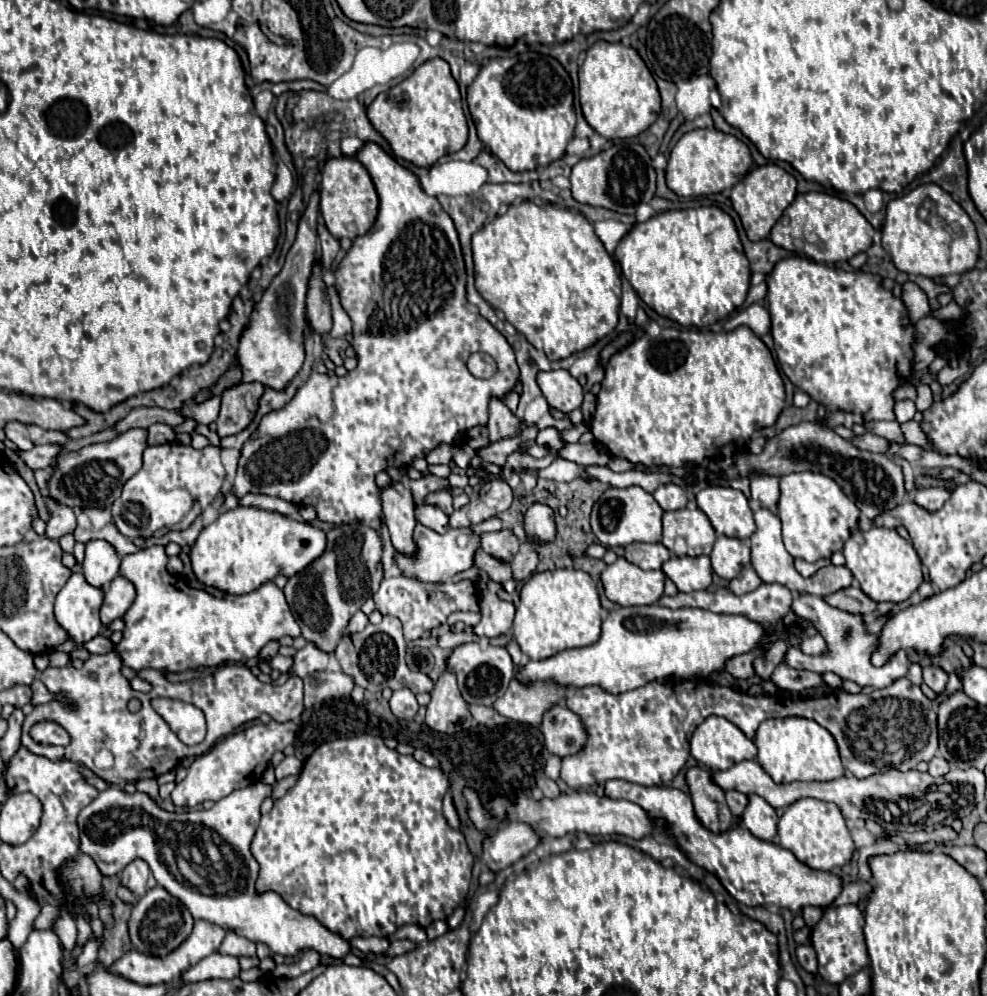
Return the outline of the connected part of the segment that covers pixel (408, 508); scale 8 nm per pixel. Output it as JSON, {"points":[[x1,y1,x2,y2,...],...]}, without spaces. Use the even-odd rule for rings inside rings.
{"points":[[400,482,392,488,382,490,382,512,392,536,392,546,398,554,416,556,418,546,414,544,414,496]]}

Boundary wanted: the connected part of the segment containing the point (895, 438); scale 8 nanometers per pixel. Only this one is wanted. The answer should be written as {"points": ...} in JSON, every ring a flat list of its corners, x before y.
{"points":[[896,420,892,422,868,422,866,428,878,436,884,436,888,438,890,442,896,442,896,444,908,444,902,430,900,430,900,424]]}

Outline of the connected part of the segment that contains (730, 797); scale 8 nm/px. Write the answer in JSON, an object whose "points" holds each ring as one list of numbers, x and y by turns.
{"points":[[730,790,730,792,726,792,726,802,728,802,728,808,730,808,732,816,740,816,744,812,744,806,746,806,748,798,746,798,746,794]]}

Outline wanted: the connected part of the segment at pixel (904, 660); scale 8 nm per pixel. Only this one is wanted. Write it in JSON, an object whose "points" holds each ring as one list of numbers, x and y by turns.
{"points":[[796,594,792,600,792,612,800,618,810,620,817,631,823,636,828,644,828,652,822,656,806,656,802,654,798,648,790,648,784,654,784,664,796,670,812,670,812,672,834,672,844,680,852,680,858,686,872,686,872,688,886,688,890,686,894,680,906,676,910,662,904,650,900,650,898,654,894,654,882,668,874,668,870,664,870,654,876,646,876,636,874,634,866,634,864,628,864,618,856,616,856,614,848,614,842,612,838,608,832,608,830,604,826,604,824,598,820,596,812,596,812,594]]}

